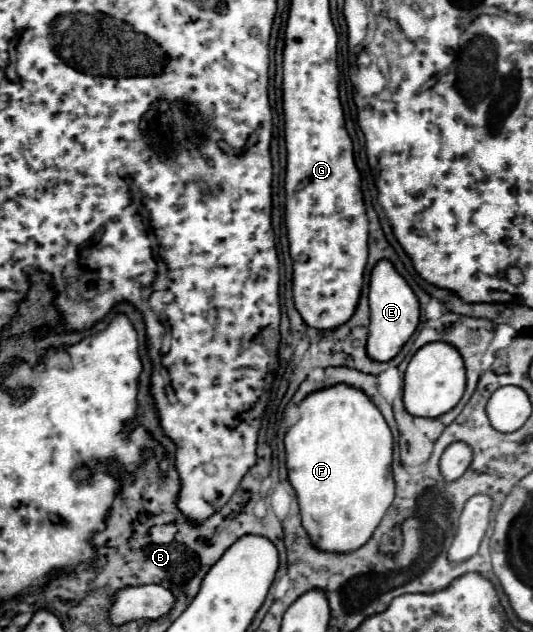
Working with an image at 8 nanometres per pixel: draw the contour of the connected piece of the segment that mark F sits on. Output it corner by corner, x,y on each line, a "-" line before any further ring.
349,384
311,392
299,412
299,422
285,434
285,452
303,526
323,552
353,552
373,536
393,502
391,430
371,398

